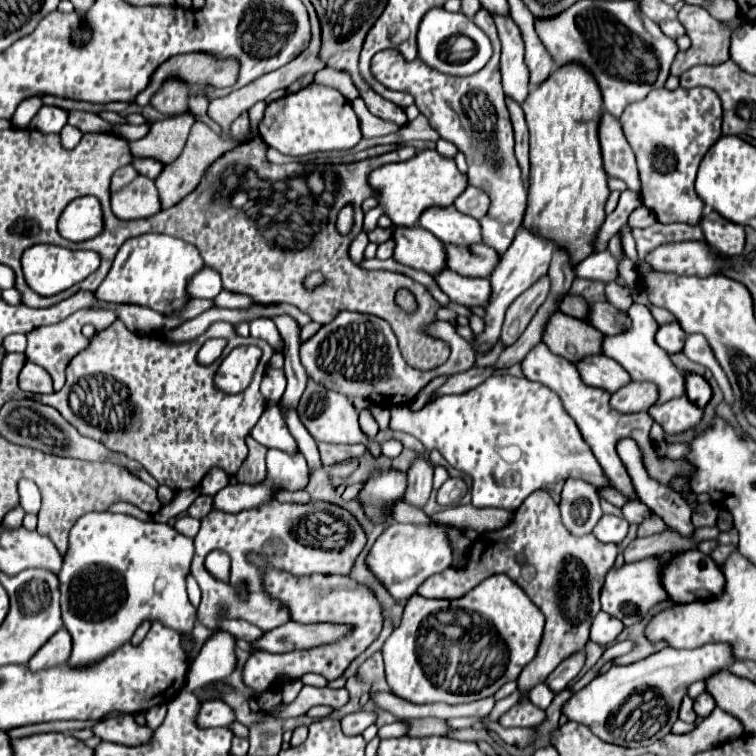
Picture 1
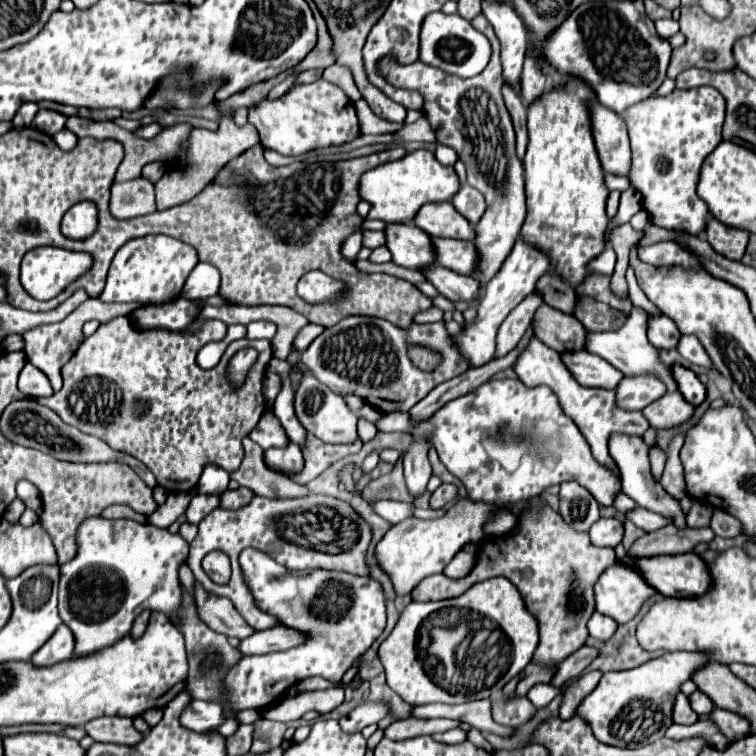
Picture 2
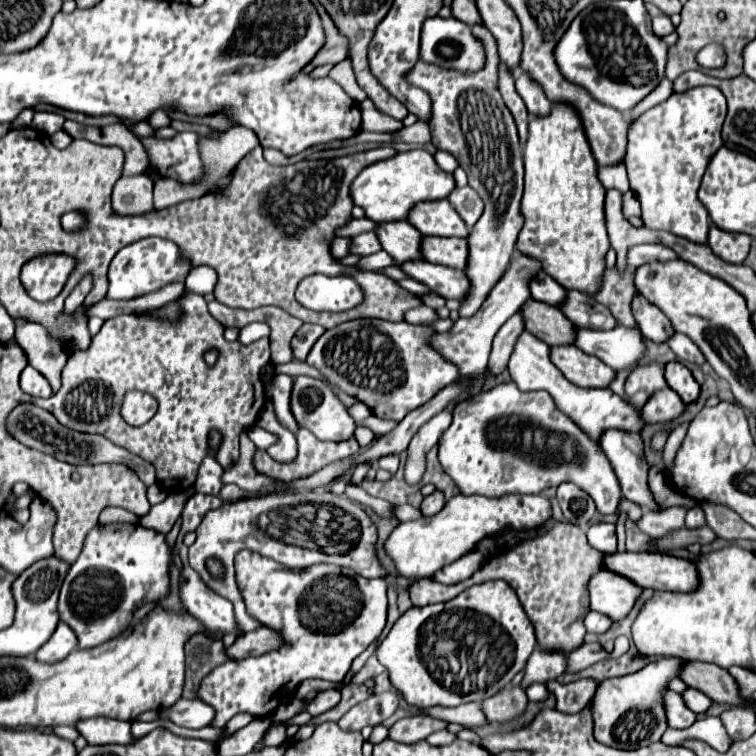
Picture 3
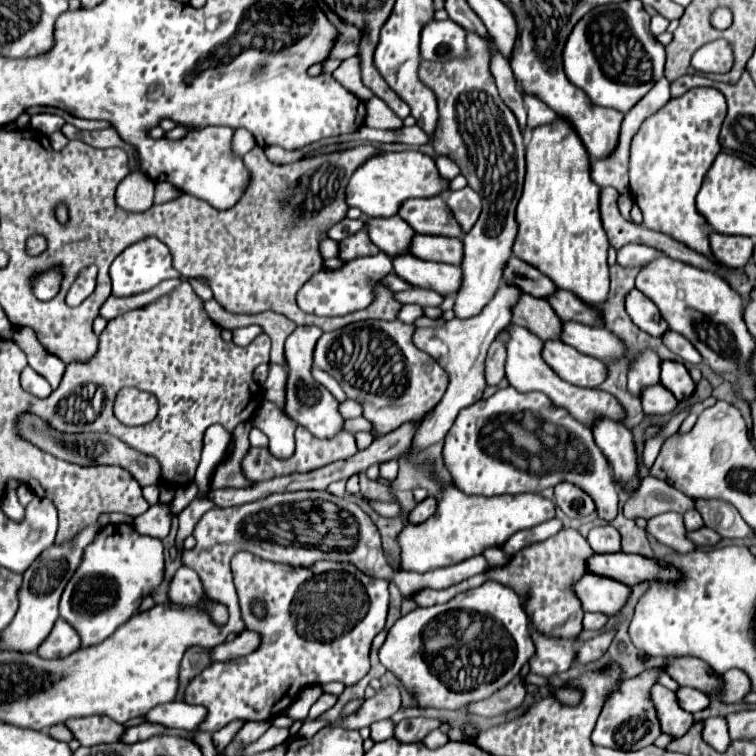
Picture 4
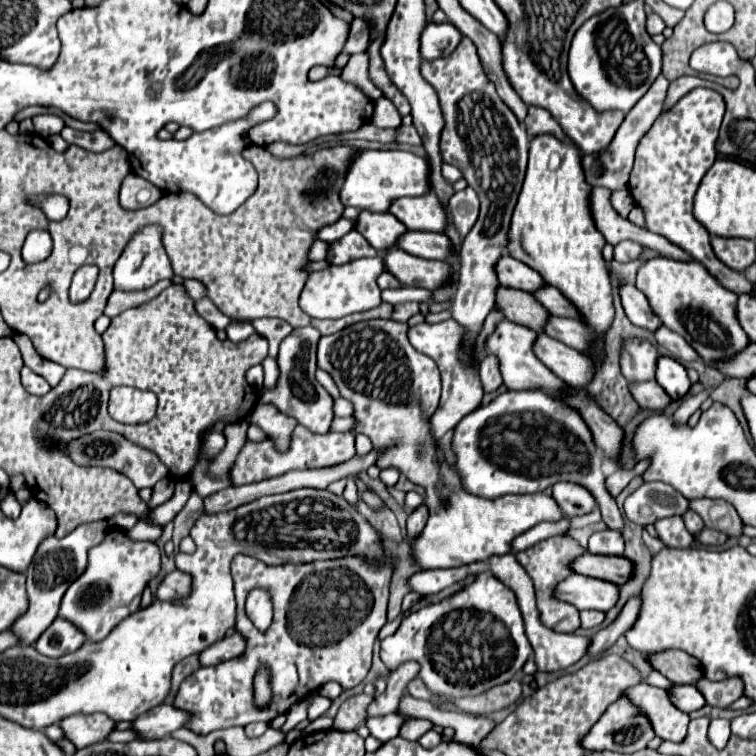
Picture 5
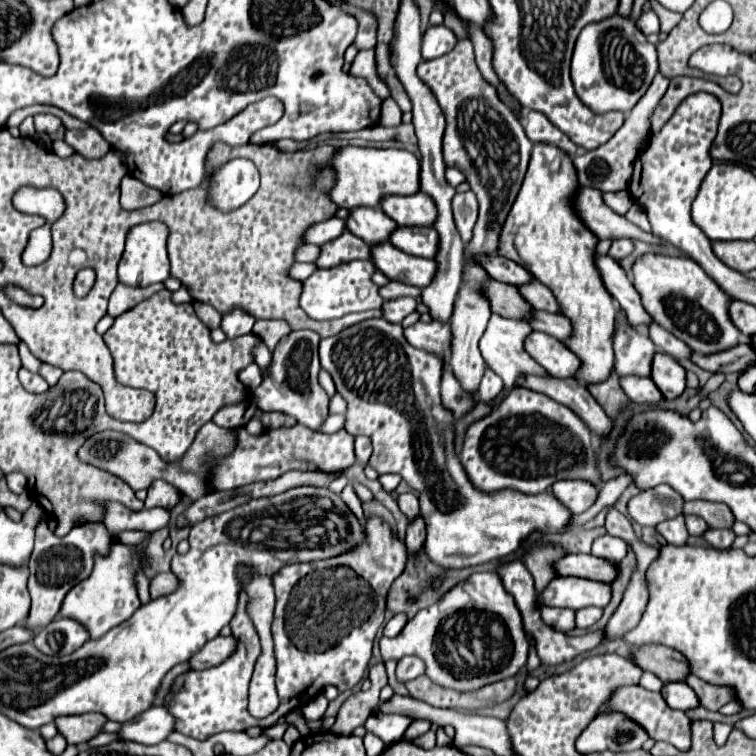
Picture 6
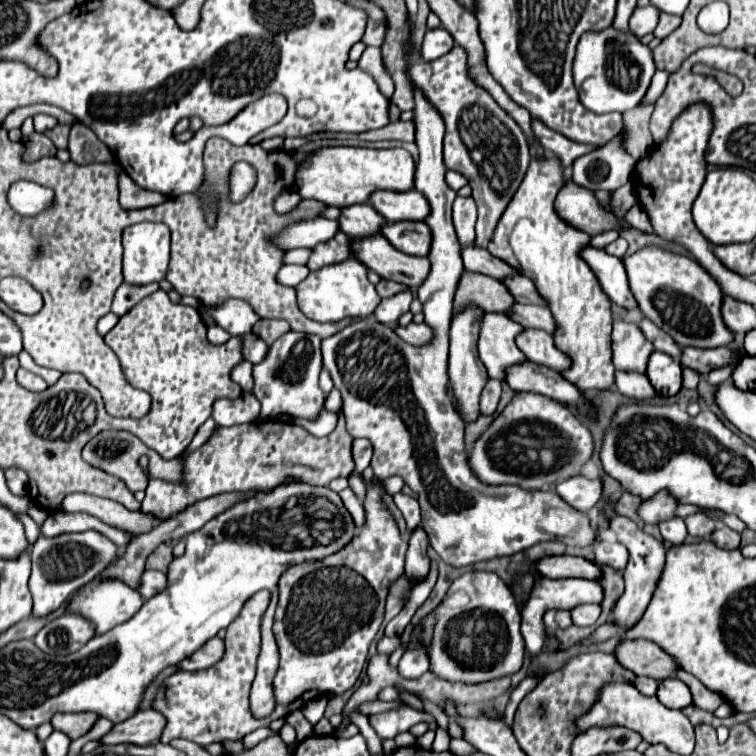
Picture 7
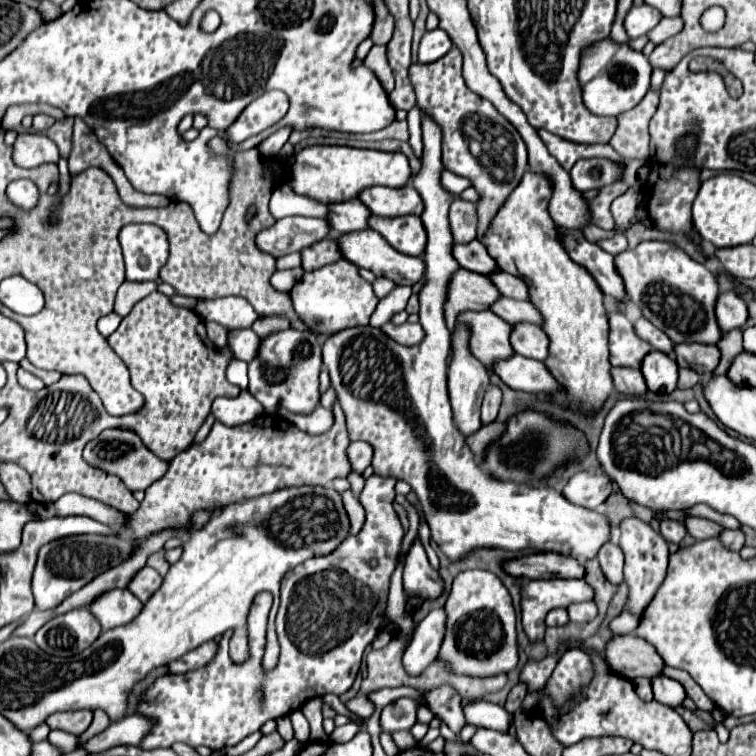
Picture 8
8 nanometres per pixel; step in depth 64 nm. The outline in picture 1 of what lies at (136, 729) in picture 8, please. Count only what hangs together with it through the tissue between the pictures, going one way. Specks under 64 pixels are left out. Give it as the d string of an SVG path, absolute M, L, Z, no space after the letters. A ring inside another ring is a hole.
M210 700L210 702L202 702L200 708L200 716L198 716L198 724L202 728L212 728L212 726L228 726L236 720L234 708L230 708L226 702L222 700Z

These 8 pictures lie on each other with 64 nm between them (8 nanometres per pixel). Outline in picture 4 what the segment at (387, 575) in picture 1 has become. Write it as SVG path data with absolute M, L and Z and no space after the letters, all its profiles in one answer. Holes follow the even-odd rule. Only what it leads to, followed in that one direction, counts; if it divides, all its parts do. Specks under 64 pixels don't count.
M448 488L442 498L438 498L438 510L434 516L430 516L422 524L406 522L406 526L400 530L396 542L400 546L400 566L406 572L428 572L442 566L458 564L470 556L482 554L488 546L502 546L514 532L534 528L546 520L554 518L554 502L544 498L542 494L520 494L520 496L468 496L460 492L458 488Z

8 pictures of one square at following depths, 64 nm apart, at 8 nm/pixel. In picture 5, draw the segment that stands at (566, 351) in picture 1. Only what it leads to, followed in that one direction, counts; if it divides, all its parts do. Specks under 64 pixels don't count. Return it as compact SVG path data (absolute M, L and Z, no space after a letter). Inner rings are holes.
M500 286L496 292L496 304L504 312L506 320L532 328L536 334L544 332L544 324L550 318L550 312L528 292Z

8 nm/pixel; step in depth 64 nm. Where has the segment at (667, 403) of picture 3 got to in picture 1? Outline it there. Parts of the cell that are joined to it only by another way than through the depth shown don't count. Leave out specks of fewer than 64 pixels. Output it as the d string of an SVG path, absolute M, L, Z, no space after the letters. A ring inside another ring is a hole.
M674 398L668 404L652 406L648 414L664 428L666 434L680 434L702 422L702 408L696 408L688 398Z

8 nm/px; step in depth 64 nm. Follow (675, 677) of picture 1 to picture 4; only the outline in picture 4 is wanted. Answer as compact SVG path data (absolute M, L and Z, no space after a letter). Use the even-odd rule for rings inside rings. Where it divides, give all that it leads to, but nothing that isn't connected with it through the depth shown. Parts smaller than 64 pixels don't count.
M664 666L648 668L642 674L616 684L612 694L606 696L604 708L598 716L596 728L592 732L594 744L618 748L618 750L640 750L640 748L654 744L654 740L662 732L660 732L660 720L656 716L656 708L652 708L652 700L648 700L648 690L652 690L652 686L658 682L660 674L664 674Z

